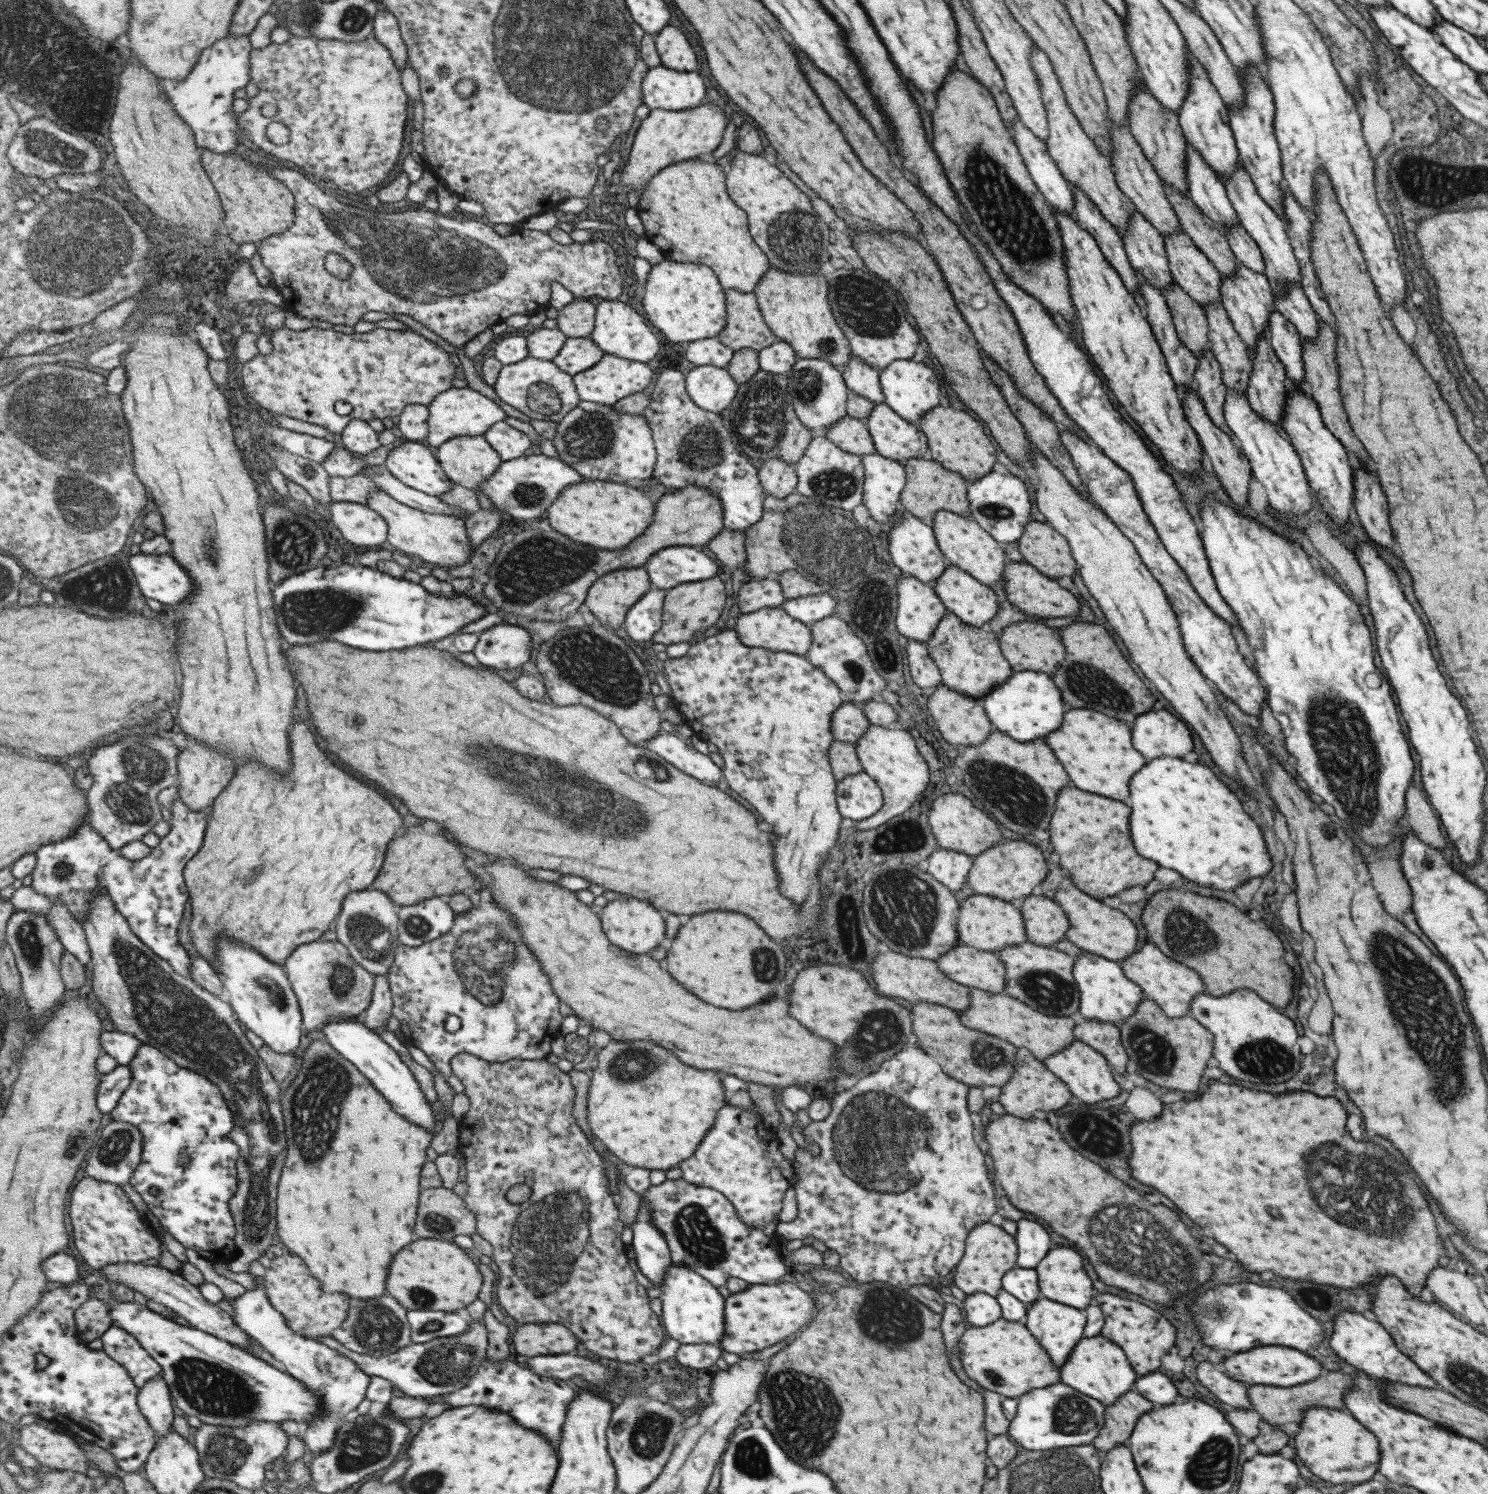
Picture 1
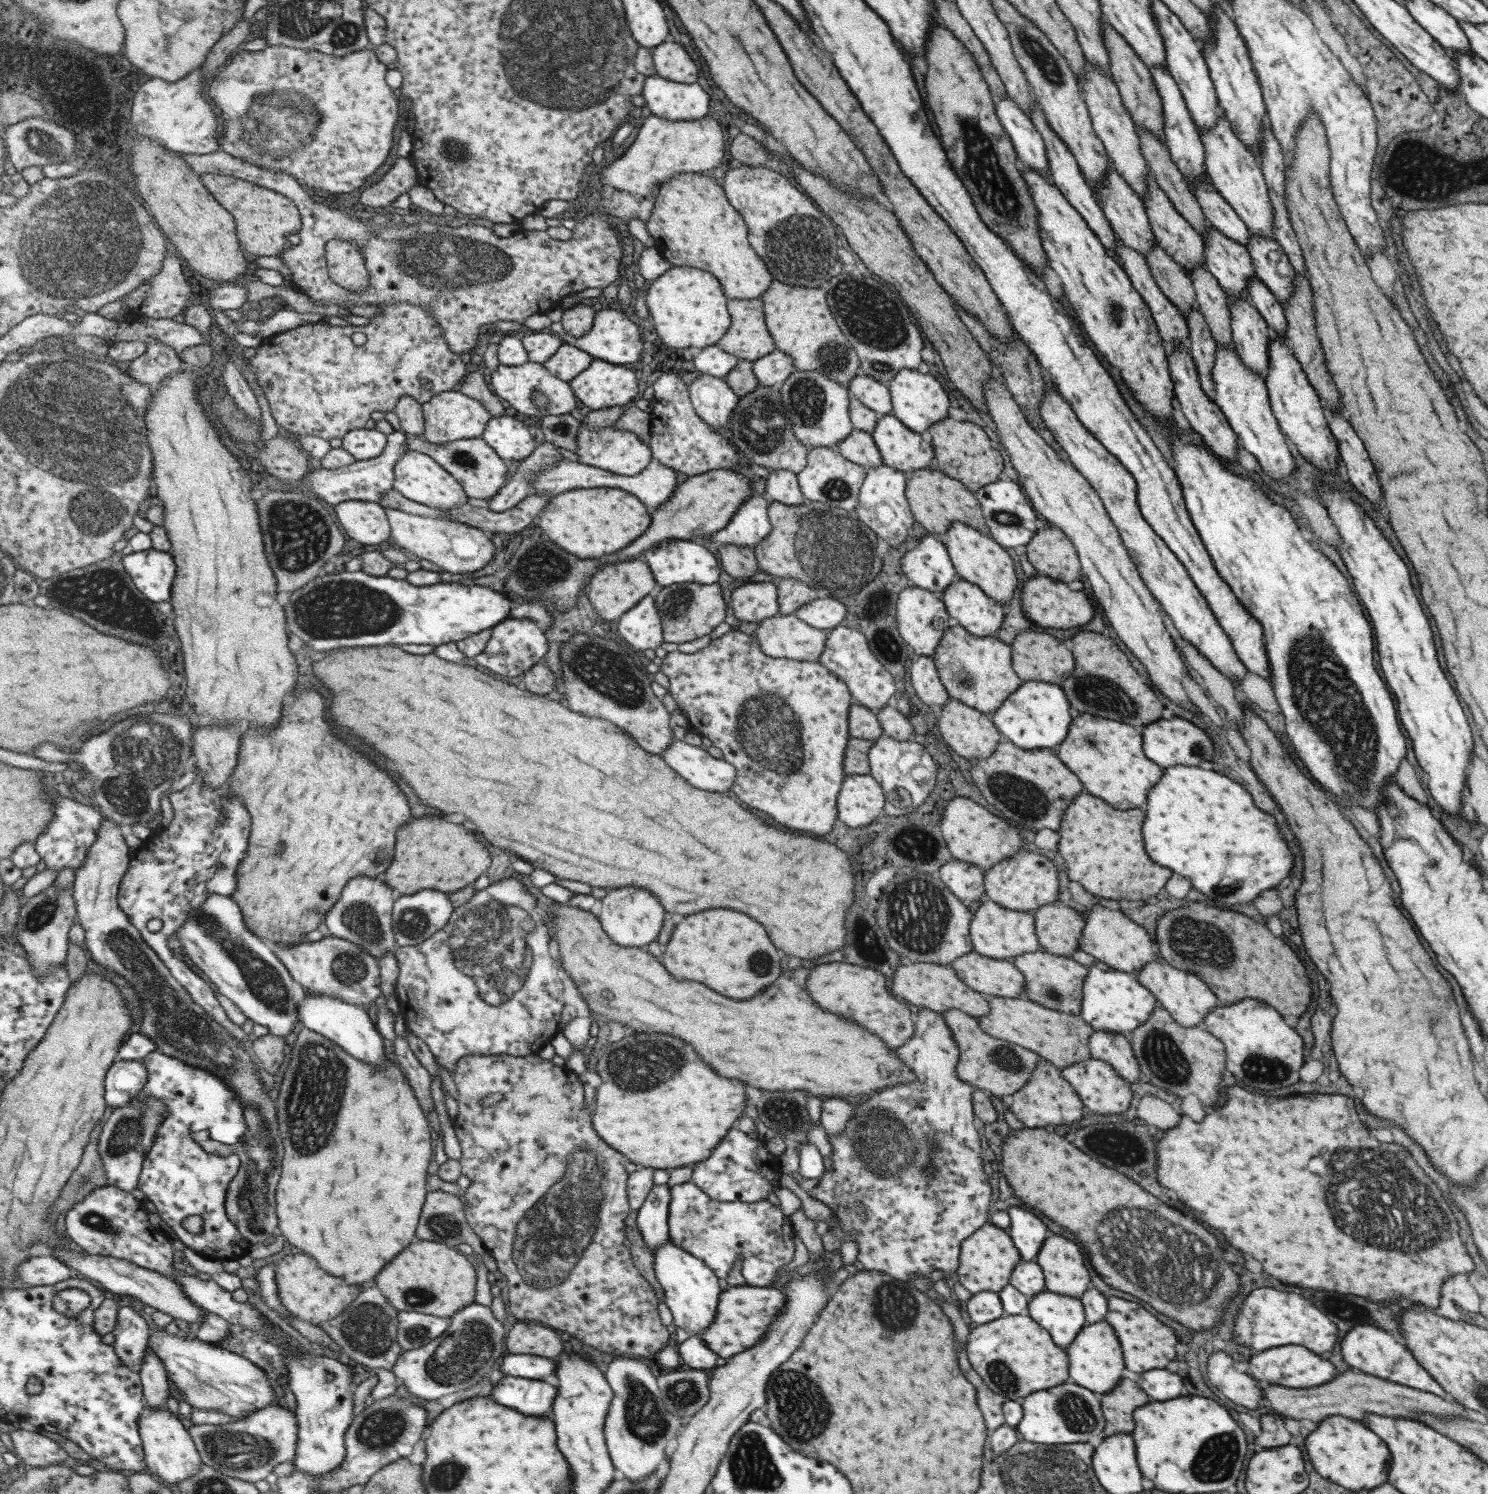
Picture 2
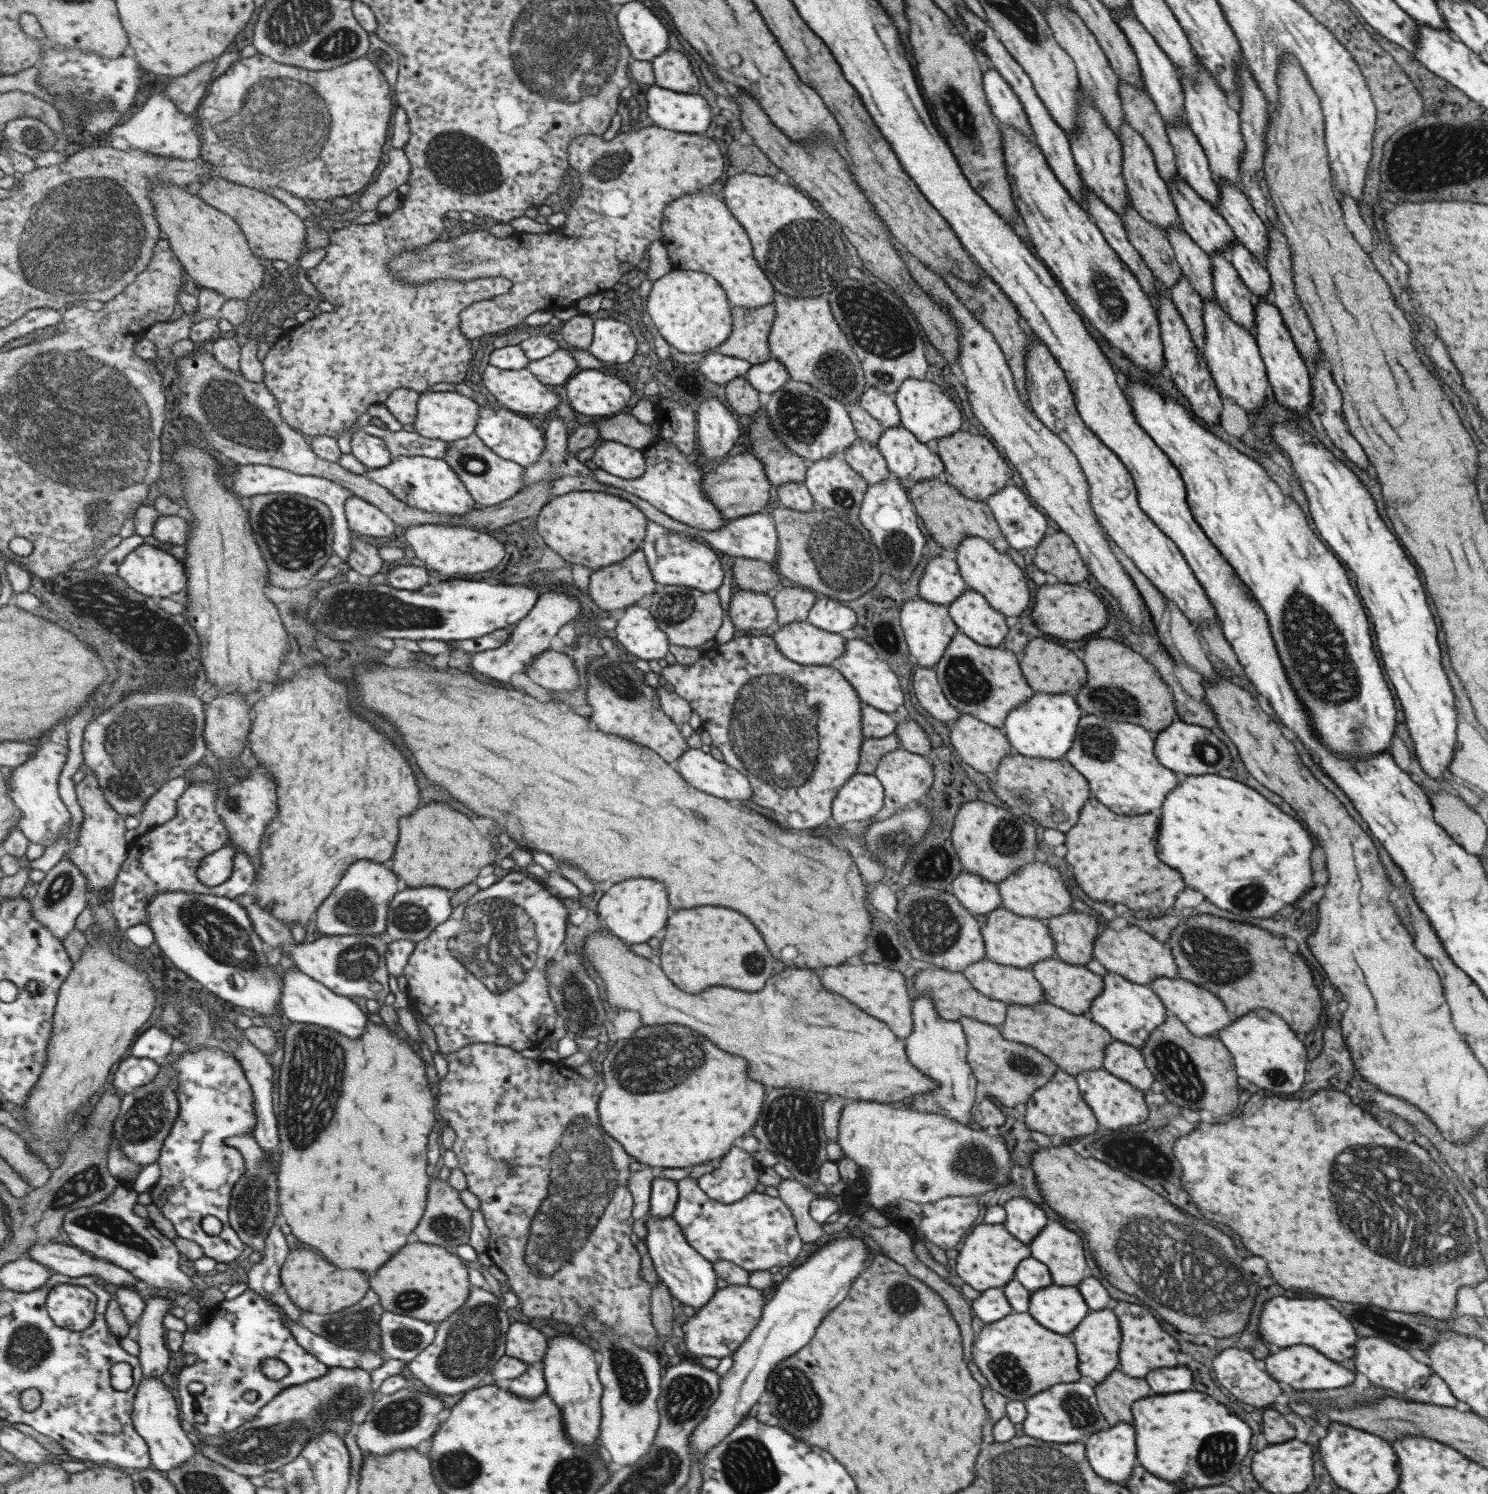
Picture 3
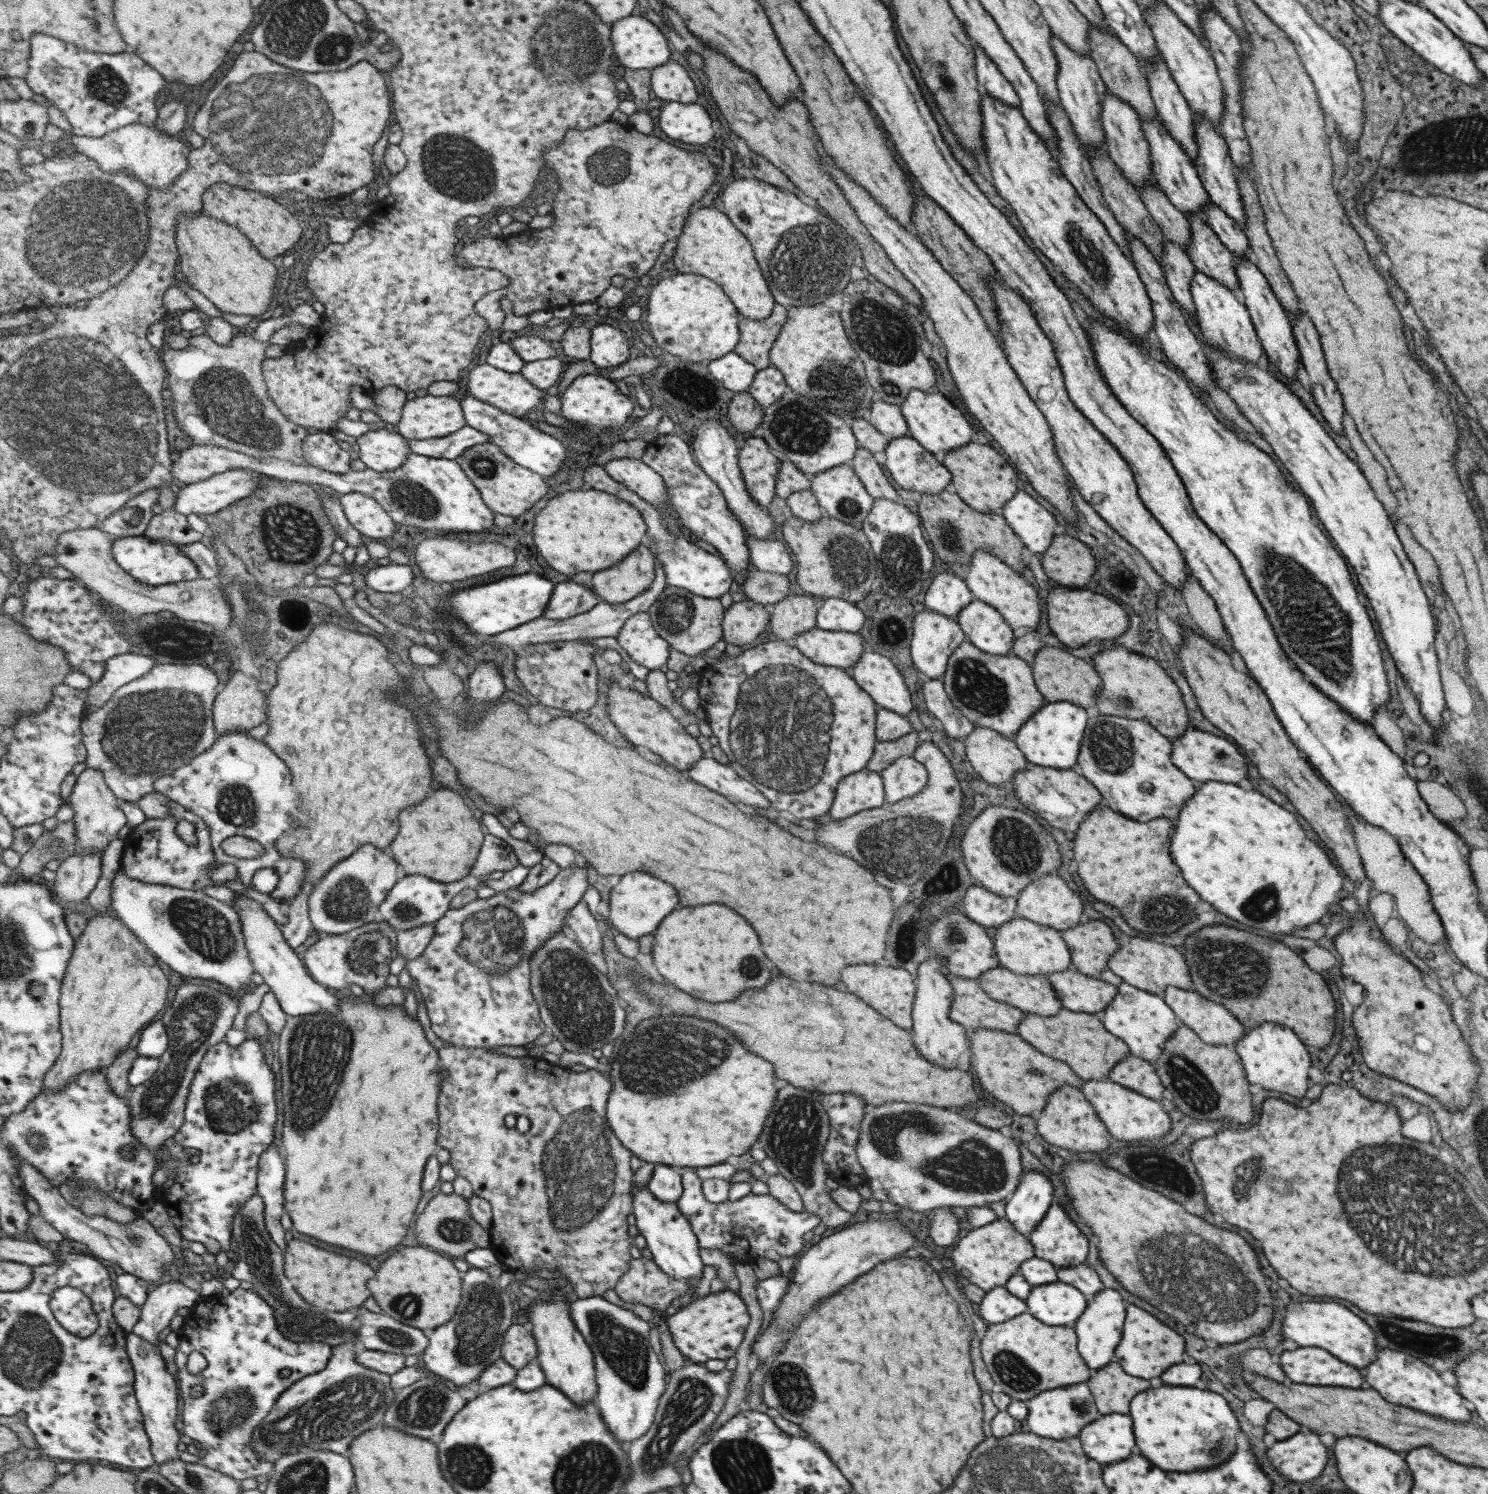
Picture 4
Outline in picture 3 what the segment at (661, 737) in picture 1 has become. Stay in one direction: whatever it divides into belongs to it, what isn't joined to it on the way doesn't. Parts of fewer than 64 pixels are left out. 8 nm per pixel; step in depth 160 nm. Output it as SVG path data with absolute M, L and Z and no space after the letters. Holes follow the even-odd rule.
M700 749L686 750L675 764L692 787L733 803L750 800L751 785L742 771L713 759Z

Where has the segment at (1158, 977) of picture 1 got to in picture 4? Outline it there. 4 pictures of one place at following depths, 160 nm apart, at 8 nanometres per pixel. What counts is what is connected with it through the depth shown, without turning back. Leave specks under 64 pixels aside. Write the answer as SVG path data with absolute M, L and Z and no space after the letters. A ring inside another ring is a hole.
M1167 986L1161 998L1175 1014L1178 1023L1191 1029L1205 1043L1231 1047L1247 1031L1223 1006L1203 998L1195 990L1181 990L1174 986Z

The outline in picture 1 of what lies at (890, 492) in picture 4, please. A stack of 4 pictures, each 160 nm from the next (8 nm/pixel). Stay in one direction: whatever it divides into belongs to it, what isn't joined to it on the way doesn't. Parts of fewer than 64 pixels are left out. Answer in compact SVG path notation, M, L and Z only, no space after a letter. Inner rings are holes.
M845 415L835 424L828 426L824 436L849 454L861 456L875 451L866 423L859 418Z

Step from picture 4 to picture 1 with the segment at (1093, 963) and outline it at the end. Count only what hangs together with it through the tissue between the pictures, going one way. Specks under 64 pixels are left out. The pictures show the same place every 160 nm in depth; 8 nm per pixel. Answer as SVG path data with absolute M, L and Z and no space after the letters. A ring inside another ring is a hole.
M1030 894L1015 904L1023 917L1027 941L1037 946L1053 947L1066 935L1068 918L1053 899Z

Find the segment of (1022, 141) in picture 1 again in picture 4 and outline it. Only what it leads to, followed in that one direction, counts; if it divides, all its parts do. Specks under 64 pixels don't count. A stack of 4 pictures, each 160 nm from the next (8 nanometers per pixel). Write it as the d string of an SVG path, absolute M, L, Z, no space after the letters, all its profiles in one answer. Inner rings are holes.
M974 48L974 62L975 62L975 75L979 84L979 89L991 98L1011 106L1011 108L1018 108L1020 101L1016 96L1016 92L1013 90L1011 83L999 73L999 70L995 68L995 64L992 64L989 57L985 56L981 52L981 48Z

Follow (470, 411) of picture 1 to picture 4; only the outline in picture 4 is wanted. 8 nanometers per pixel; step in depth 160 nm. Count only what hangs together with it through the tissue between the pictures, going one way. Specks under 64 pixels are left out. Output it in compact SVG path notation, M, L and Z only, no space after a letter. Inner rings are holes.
M419 393L409 398L404 406L402 419L394 428L409 440L429 440L457 433L467 425L466 413L463 410L461 399L456 399L455 395L452 397L452 395L435 396Z

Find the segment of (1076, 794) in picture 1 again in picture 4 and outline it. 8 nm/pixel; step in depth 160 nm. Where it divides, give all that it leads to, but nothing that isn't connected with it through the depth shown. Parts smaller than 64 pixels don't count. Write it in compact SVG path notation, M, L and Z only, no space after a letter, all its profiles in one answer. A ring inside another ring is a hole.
M1095 806L1089 816L1079 824L1073 838L1073 860L1077 862L1077 874L1089 894L1099 902L1113 904L1128 926L1145 934L1169 934L1193 920L1193 910L1199 896L1183 882L1177 866L1169 858L1169 836L1173 824L1167 818L1155 818L1151 822L1133 822L1105 806Z

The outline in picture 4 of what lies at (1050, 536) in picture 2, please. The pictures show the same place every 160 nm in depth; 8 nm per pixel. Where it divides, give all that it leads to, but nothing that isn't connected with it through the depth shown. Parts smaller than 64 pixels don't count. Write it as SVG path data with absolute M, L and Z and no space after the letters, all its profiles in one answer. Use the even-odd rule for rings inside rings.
M1066 534L1052 538L1040 562L1047 578L1067 588L1083 588L1096 567L1089 548Z

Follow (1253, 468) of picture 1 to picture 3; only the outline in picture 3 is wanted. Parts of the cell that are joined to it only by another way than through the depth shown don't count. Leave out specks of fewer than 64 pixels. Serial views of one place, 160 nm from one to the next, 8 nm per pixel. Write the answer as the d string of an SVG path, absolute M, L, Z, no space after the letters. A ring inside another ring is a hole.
M1203 299L1201 310L1205 336L1202 356L1206 360L1209 374L1216 384L1220 398L1233 399L1247 414L1255 414L1270 393L1265 367L1254 335L1231 320L1216 299Z

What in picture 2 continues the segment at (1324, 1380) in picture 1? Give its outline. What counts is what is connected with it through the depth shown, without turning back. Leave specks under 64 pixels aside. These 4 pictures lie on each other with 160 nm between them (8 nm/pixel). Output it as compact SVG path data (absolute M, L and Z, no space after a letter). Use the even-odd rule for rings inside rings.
M1343 1372L1335 1376L1331 1382L1307 1390L1287 1390L1283 1386L1267 1386L1263 1393L1265 1406L1279 1416L1293 1418L1293 1420L1311 1420L1321 1422L1325 1416L1339 1414L1351 1420L1361 1420L1365 1414L1387 1414L1387 1416L1403 1416L1403 1418L1417 1418L1421 1413L1436 1417L1466 1417L1465 1408L1457 1401L1447 1402L1439 1396L1412 1389L1387 1380L1379 1380L1367 1374L1353 1374Z

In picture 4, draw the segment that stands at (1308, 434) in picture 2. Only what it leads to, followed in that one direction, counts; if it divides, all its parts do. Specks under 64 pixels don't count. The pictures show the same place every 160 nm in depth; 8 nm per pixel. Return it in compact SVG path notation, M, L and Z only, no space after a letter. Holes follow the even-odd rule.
M1235 258L1234 271L1238 282L1238 295L1240 301L1246 306L1252 325L1254 326L1257 339L1262 346L1262 351L1268 358L1269 367L1283 378L1296 378L1298 347L1292 335L1292 325L1289 316L1283 310L1280 302L1272 293L1266 278L1259 269L1247 259Z

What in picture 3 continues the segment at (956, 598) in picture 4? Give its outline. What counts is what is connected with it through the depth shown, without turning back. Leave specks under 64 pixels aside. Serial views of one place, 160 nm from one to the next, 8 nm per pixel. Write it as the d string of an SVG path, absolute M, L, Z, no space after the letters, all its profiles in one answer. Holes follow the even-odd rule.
M941 556L929 559L918 580L918 596L931 604L950 605L967 590L956 562Z

